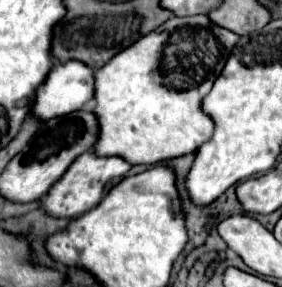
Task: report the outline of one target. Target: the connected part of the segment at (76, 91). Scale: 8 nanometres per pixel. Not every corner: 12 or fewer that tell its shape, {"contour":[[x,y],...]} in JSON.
{"contour":[[54,64],[30,116],[48,122],[92,100],[92,70]]}

